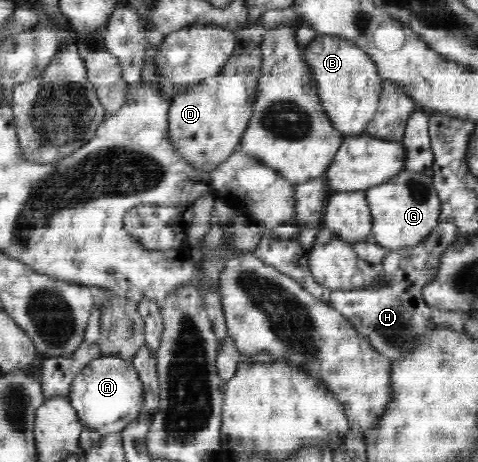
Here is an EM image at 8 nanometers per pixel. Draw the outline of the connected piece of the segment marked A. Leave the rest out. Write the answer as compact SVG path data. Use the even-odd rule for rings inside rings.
M105 355L97 357L96 360L83 368L83 371L73 380L69 394L71 405L84 425L84 429L97 431L102 436L121 433L131 422L134 422L143 408L144 397L143 382L139 379L132 362L124 360L123 357Z

